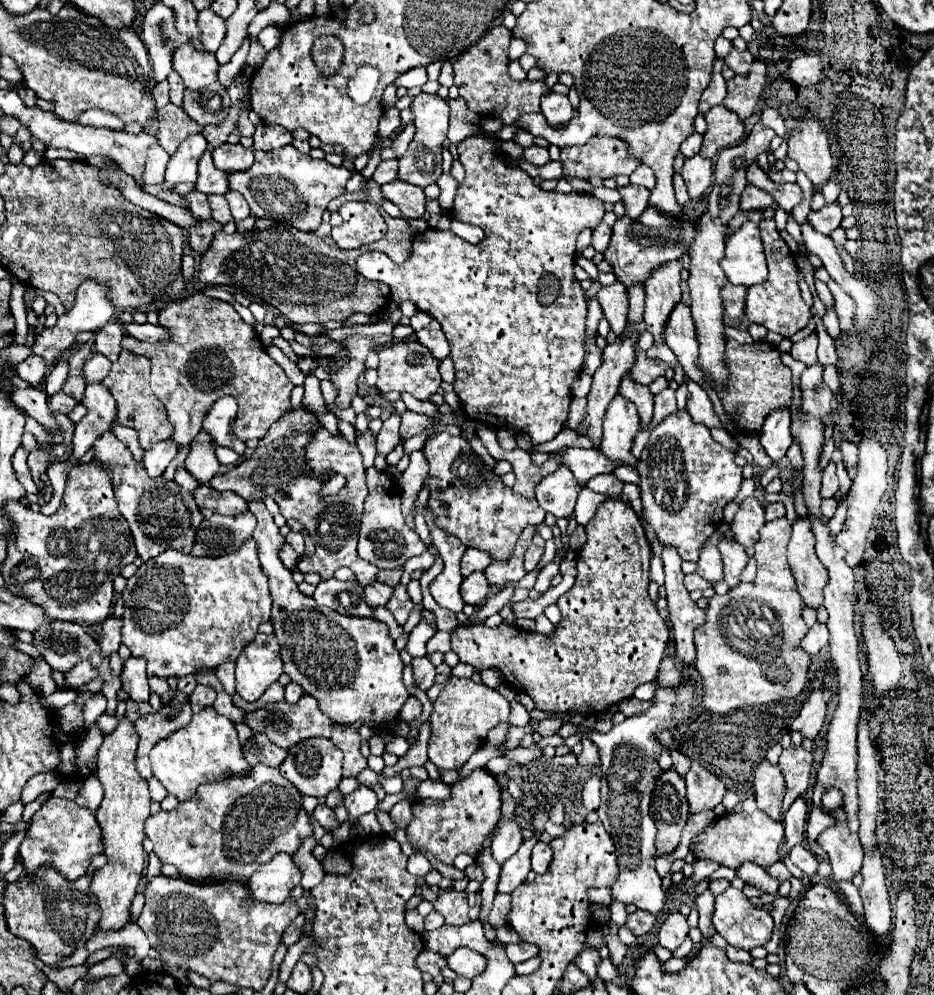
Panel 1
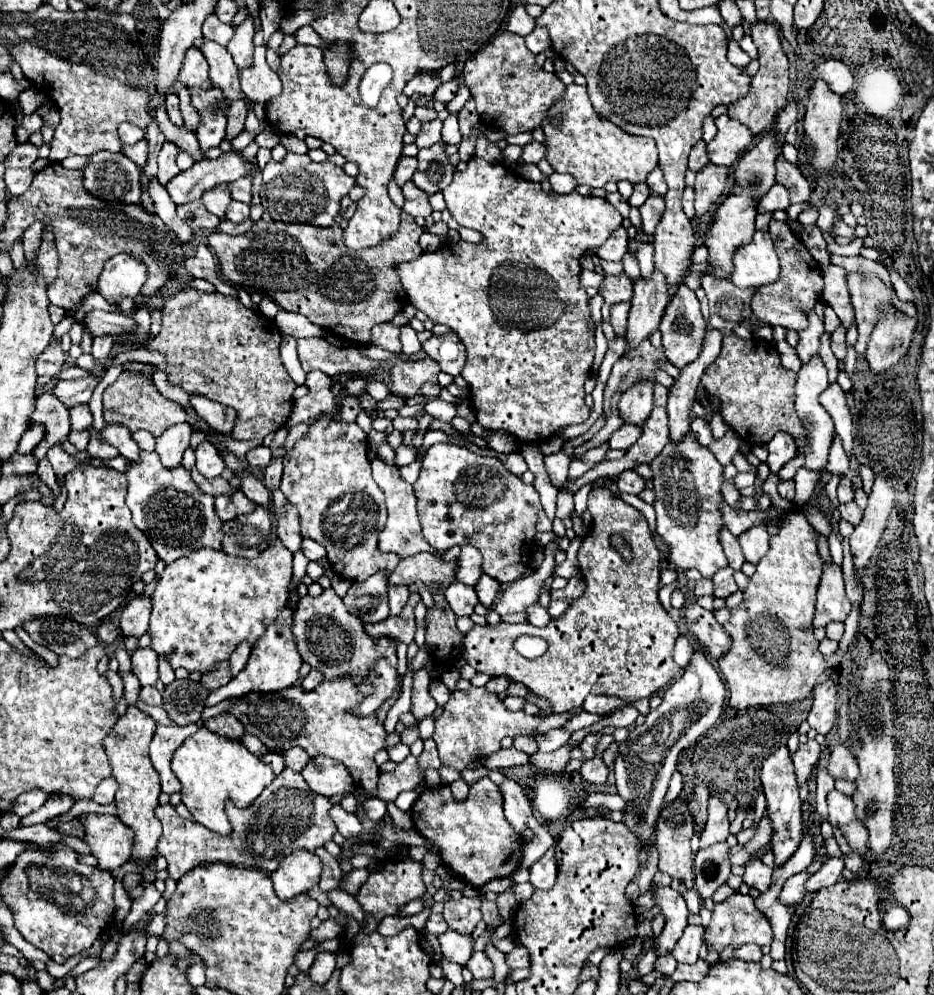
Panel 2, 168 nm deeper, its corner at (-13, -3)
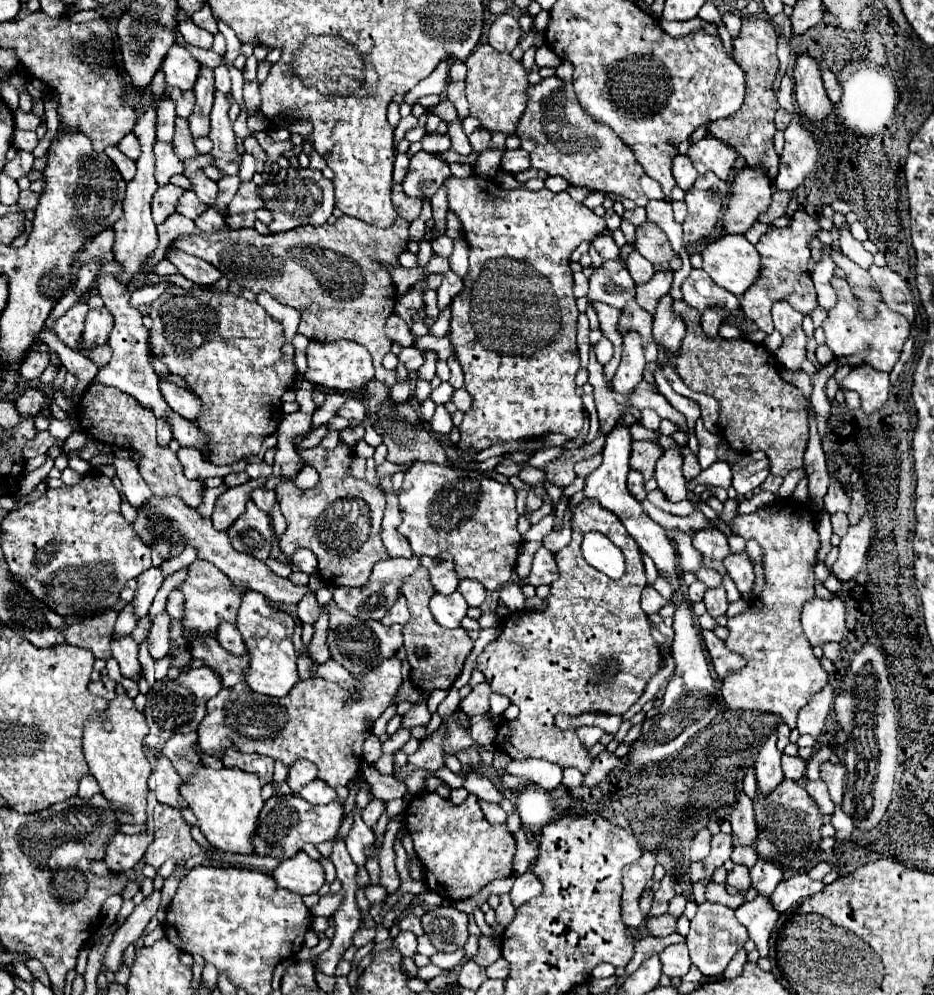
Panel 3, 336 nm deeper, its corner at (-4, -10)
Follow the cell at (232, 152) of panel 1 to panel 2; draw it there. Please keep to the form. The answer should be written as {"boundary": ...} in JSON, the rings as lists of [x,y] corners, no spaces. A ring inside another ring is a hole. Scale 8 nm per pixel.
{"boundary":[[[235,151],[223,153],[219,159],[203,159],[195,163],[189,171],[175,175],[167,185],[167,193],[175,205],[183,205],[189,201],[201,199],[203,191],[219,183],[231,183],[243,175],[255,175],[255,163],[243,163],[241,155]]]}

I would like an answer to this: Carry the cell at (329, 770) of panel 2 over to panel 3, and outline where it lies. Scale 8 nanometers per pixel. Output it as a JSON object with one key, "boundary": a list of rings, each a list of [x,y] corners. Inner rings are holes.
{"boundary":[[[320,778],[306,784],[298,794],[310,804],[328,804],[328,802],[332,802],[336,798],[336,790],[326,786],[326,782],[322,782]]]}

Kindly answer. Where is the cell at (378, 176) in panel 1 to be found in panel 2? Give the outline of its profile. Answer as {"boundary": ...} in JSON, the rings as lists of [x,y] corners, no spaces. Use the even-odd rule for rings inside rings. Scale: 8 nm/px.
{"boundary":[[[401,157],[399,159],[399,163],[397,163],[397,171],[395,171],[395,183],[401,187],[401,185],[405,185],[411,177],[413,177],[413,173],[415,173],[415,169],[417,169],[417,159],[415,157]]]}

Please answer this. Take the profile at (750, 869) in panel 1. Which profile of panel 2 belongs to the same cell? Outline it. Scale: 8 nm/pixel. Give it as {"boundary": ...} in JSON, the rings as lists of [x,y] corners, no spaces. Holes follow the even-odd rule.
{"boundary":[[[751,859],[751,861],[745,865],[743,881],[745,881],[749,887],[755,887],[755,889],[759,889],[759,891],[763,893],[763,891],[767,891],[767,887],[771,885],[771,873],[773,873],[771,867],[767,867],[765,863],[761,863],[759,859]]]}

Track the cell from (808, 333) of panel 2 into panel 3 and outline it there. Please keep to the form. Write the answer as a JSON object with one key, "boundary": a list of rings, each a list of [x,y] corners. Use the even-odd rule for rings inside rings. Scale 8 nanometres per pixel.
{"boundary":[[[776,302],[772,306],[772,320],[774,328],[782,334],[782,338],[788,338],[798,326],[802,326],[804,314],[796,312],[788,302]]]}

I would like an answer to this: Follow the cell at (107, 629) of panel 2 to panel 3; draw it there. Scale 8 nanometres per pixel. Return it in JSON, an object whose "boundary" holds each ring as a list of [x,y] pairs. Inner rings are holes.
{"boundary":[[[106,612],[100,616],[94,616],[84,622],[74,622],[64,628],[66,642],[78,648],[88,648],[94,652],[96,658],[108,660],[112,656],[110,652],[110,638],[116,622],[116,612]]]}

